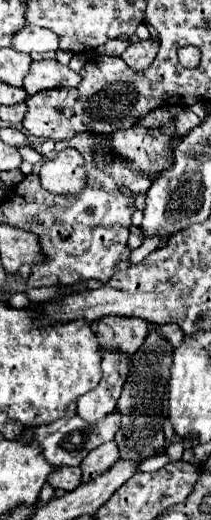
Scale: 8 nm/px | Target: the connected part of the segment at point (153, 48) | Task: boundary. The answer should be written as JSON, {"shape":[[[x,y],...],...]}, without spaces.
{"shape":[[[145,39],[145,41],[137,41],[133,45],[129,45],[121,59],[135,71],[141,71],[141,69],[147,69],[155,55],[157,55],[157,49],[159,49],[159,41],[157,39]]]}

